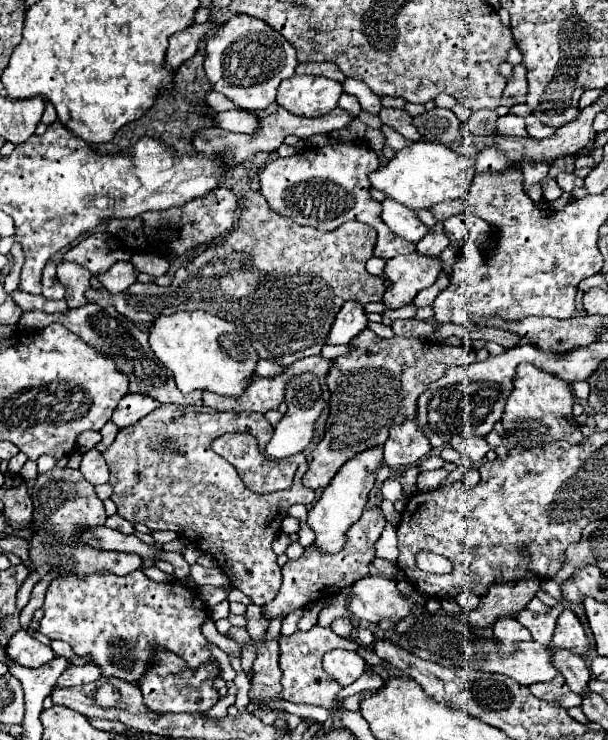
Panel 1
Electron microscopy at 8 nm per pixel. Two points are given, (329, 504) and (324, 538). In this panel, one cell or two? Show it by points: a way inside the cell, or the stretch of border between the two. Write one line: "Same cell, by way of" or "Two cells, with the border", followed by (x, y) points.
Same cell, by way of (332, 523)

